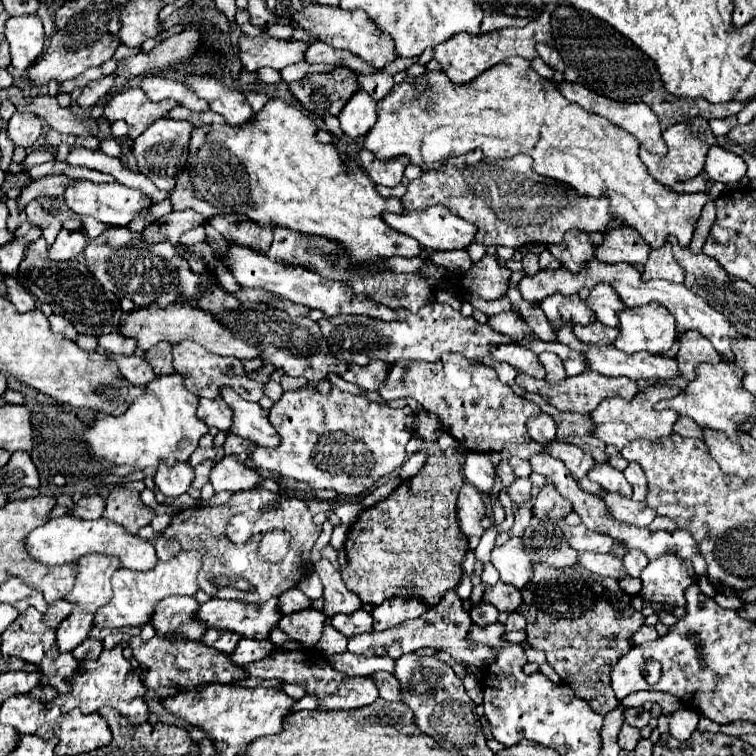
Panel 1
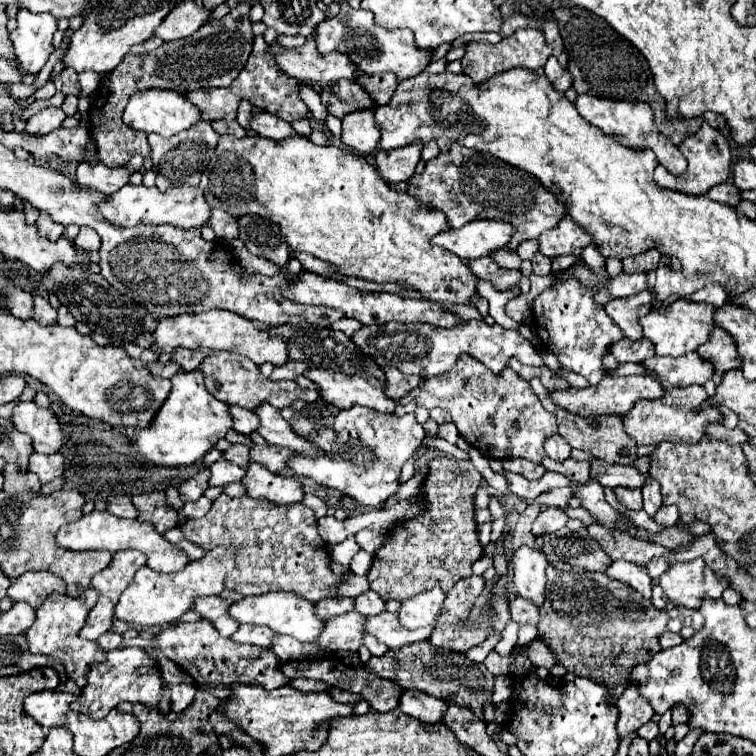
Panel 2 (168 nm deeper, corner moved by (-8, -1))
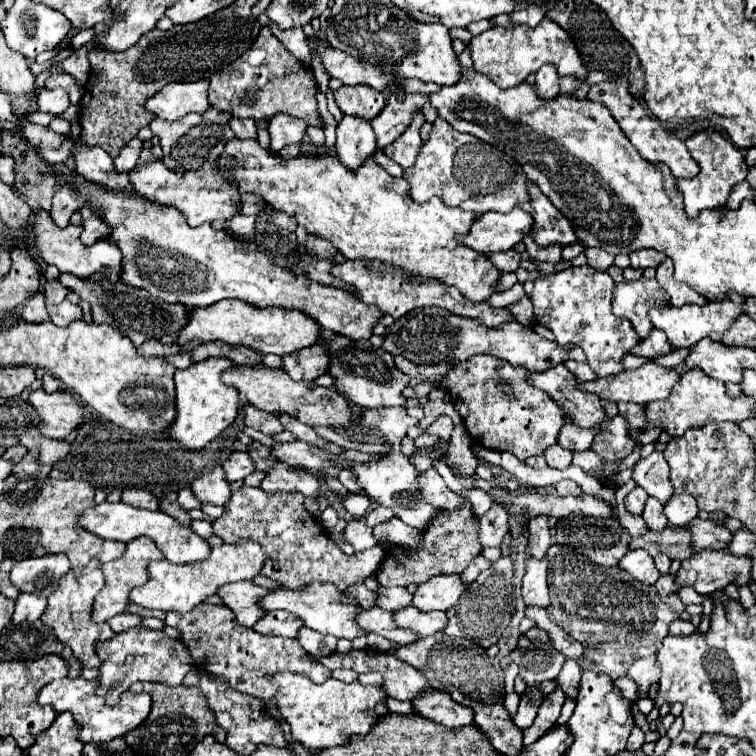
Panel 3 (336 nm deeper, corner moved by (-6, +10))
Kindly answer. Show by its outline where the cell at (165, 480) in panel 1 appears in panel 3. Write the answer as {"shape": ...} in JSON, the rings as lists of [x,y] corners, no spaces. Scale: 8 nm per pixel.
{"shape":[[[216,466],[212,472],[198,476],[192,484],[190,484],[194,496],[200,502],[210,502],[210,504],[226,504],[226,500],[230,498],[230,486],[224,478],[224,470],[220,466]]]}

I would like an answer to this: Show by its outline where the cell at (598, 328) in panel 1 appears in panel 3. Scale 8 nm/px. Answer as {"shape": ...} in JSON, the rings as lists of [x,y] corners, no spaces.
{"shape":[[[652,328],[650,330],[650,336],[646,340],[640,340],[640,344],[636,344],[630,354],[636,354],[636,356],[644,356],[644,358],[656,358],[656,356],[662,356],[662,354],[668,354],[672,352],[674,348],[670,346],[670,342],[666,340],[666,334],[658,328]]]}

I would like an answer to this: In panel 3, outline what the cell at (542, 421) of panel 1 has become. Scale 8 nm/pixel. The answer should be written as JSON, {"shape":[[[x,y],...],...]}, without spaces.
{"shape":[[[554,444],[554,446],[546,448],[544,458],[546,458],[546,462],[548,462],[550,468],[560,468],[560,470],[564,470],[564,468],[570,466],[572,452],[570,452],[570,450],[564,450],[560,444]]]}

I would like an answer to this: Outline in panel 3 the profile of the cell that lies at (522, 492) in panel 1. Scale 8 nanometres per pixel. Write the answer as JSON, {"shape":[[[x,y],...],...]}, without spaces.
{"shape":[[[560,480],[558,484],[554,484],[554,488],[556,488],[558,496],[574,496],[574,494],[582,494],[580,486],[578,486],[576,482],[572,482],[572,480]]]}

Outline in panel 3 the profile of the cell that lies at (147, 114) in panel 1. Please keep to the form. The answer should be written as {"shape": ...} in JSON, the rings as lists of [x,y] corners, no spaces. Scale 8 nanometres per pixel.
{"shape":[[[208,80],[200,82],[172,82],[144,102],[144,108],[162,120],[180,120],[190,112],[206,112]]]}

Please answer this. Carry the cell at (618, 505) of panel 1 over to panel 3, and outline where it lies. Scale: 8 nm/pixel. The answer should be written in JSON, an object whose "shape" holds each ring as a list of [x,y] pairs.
{"shape":[[[674,494],[664,506],[664,514],[666,514],[668,522],[672,522],[672,524],[690,522],[694,516],[698,516],[698,506],[696,506],[694,496],[690,496],[690,494]]]}

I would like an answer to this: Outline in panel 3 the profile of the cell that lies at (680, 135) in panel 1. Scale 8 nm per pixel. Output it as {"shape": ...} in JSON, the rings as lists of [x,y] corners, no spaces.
{"shape":[[[702,130],[702,132],[692,134],[686,140],[686,146],[690,150],[692,158],[696,160],[696,164],[700,166],[700,174],[690,178],[690,180],[678,180],[676,188],[678,188],[678,194],[682,194],[682,198],[684,198],[686,214],[690,218],[694,218],[694,216],[698,216],[700,210],[724,206],[730,188],[736,182],[746,178],[748,166],[744,162],[744,156],[740,154],[740,150],[730,140],[726,140],[720,132],[716,132],[716,130]]]}

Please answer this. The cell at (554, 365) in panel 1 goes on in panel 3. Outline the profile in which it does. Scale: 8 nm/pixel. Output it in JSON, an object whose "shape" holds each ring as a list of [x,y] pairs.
{"shape":[[[566,360],[564,366],[578,378],[578,380],[594,380],[596,374],[588,368],[586,362],[572,362],[572,360]]]}

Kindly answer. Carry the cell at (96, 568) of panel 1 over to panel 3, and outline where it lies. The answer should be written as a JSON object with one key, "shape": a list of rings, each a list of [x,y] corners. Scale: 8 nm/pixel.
{"shape":[[[142,536],[142,538],[134,538],[132,542],[128,542],[126,544],[126,552],[122,554],[122,558],[118,558],[118,560],[108,562],[108,564],[102,566],[106,582],[104,582],[104,588],[98,592],[98,596],[94,600],[92,620],[94,622],[106,622],[112,616],[122,614],[126,610],[126,606],[128,606],[128,592],[130,592],[130,588],[140,586],[140,584],[144,584],[148,580],[148,576],[146,576],[146,564],[150,560],[160,560],[160,558],[162,558],[162,552],[158,552],[156,544],[150,538]]]}

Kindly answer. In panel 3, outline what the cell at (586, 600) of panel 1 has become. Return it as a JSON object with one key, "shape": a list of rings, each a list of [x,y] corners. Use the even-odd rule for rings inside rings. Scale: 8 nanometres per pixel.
{"shape":[[[550,546],[546,560],[550,586],[550,606],[546,612],[552,622],[562,626],[574,640],[582,642],[584,654],[578,658],[582,670],[590,668],[594,672],[604,672],[612,680],[626,676],[634,660],[658,652],[668,634],[668,624],[684,610],[684,604],[676,594],[662,598],[654,586],[638,584],[632,576],[624,578],[628,572],[616,566],[602,568],[566,546]],[[620,608],[630,610],[628,620],[634,622],[634,628],[631,624],[606,624],[606,620],[622,618]]]}

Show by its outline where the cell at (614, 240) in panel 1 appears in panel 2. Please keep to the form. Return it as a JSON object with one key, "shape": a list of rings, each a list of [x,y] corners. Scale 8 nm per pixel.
{"shape":[[[652,249],[652,251],[644,251],[636,257],[628,257],[622,261],[624,265],[624,273],[648,273],[654,271],[660,263],[660,251]]]}

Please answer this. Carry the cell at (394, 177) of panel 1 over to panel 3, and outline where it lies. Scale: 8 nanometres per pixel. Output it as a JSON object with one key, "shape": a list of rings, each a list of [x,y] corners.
{"shape":[[[422,112],[414,114],[414,120],[410,124],[410,128],[406,128],[406,132],[402,136],[398,136],[398,140],[394,140],[394,144],[382,148],[384,156],[388,156],[390,160],[394,160],[396,164],[400,164],[402,168],[410,168],[416,160],[416,154],[422,148],[422,138],[420,138],[420,128],[424,124],[424,116]]]}

